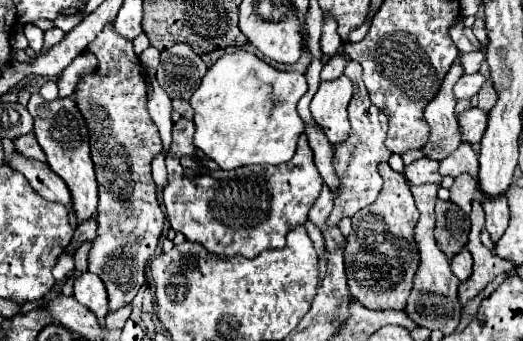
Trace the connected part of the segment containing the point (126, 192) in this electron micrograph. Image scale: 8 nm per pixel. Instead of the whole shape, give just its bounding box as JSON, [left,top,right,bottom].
[74,22,164,310]

